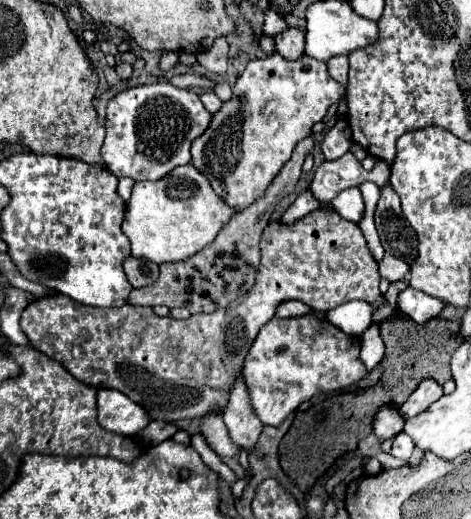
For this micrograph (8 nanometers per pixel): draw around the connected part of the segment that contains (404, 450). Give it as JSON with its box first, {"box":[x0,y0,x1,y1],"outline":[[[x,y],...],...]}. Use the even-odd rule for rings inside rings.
{"box":[391,432,415,462],"outline":[[[401,432],[401,434],[393,440],[391,454],[393,454],[395,458],[399,458],[399,460],[403,460],[403,462],[407,462],[407,460],[409,460],[409,456],[411,456],[411,452],[413,452],[413,448],[415,448],[413,440],[411,440],[405,432]]]}

